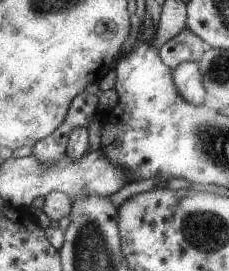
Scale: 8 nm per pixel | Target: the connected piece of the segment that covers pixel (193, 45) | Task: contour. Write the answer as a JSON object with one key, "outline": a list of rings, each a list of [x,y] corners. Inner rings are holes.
{"outline":[[[186,27],[180,34],[177,34],[172,40],[166,41],[166,44],[160,48],[162,60],[170,68],[178,68],[180,64],[188,60],[202,60],[204,53],[211,46],[196,36],[192,30]]]}

